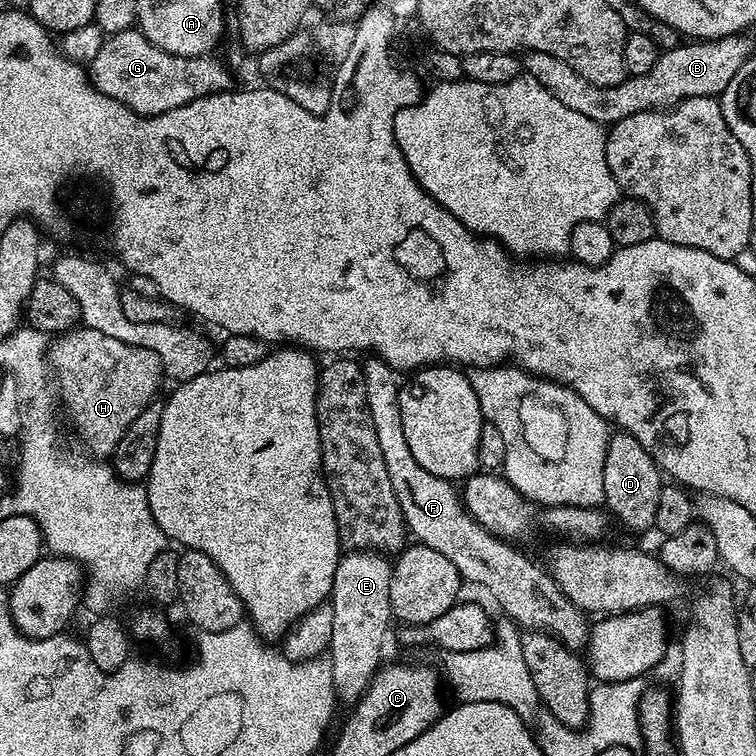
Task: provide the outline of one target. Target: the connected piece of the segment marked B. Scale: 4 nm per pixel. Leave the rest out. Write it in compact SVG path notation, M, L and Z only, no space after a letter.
M748 34L719 36L717 40L697 40L680 42L677 48L665 47L660 53L654 67L646 70L646 74L625 76L618 86L594 86L574 66L566 66L562 58L554 58L554 54L525 51L522 56L522 68L527 75L546 86L558 102L570 106L570 110L578 110L578 114L586 114L594 123L601 126L617 124L622 118L639 112L654 112L658 108L672 108L686 98L719 97L730 86L730 81L738 70L754 54L752 40Z

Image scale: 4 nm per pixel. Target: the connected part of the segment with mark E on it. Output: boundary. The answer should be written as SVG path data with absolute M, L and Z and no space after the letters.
M352 550L341 555L338 566L334 570L330 597L330 602L334 606L334 634L330 634L326 662L332 671L332 688L336 691L337 701L341 705L355 705L382 667L380 655L384 652L384 639L388 636L388 623L393 623L394 620L390 606L392 566L393 561L387 555L375 550Z

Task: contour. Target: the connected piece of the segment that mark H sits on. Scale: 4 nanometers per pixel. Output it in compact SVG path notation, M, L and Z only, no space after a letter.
M77 326L70 332L57 335L51 341L48 353L48 363L54 373L58 385L58 400L68 411L68 420L76 427L80 440L85 444L93 457L108 458L118 446L122 434L126 434L126 426L146 410L152 400L157 399L162 381L162 369L158 362L158 354L150 350L142 350L142 346L130 346L126 342L118 342L118 338L109 338L107 334L93 328Z

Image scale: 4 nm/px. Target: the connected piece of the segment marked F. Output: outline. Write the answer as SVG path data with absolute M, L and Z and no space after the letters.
M369 355L368 361L363 361L364 385L366 386L366 406L370 410L370 422L374 422L378 434L378 447L382 450L382 458L386 462L386 471L390 474L390 486L394 486L394 494L398 498L398 506L404 515L404 527L412 532L417 541L430 550L438 550L450 562L454 562L454 570L458 570L461 581L477 584L485 588L496 599L498 607L504 611L503 615L513 624L524 630L553 636L558 643L573 650L580 650L587 645L590 631L589 617L556 585L556 579L547 567L539 568L524 552L519 552L515 543L502 540L490 534L480 523L468 513L457 485L446 478L438 478L438 474L430 474L423 466L418 466L414 454L410 454L410 445L406 443L406 434L402 434L402 410L400 409L401 381L396 381L397 369L392 368L378 356Z

